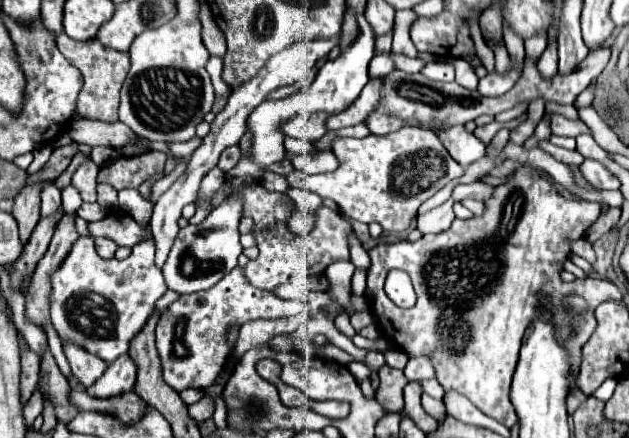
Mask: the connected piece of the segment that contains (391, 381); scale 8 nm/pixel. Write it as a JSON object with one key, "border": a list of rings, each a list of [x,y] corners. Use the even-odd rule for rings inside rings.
{"border":[[[384,365],[380,371],[380,389],[376,393],[376,399],[382,403],[384,409],[388,409],[390,413],[398,413],[402,409],[402,389],[408,383],[404,373],[400,369],[392,369],[388,365]]]}

